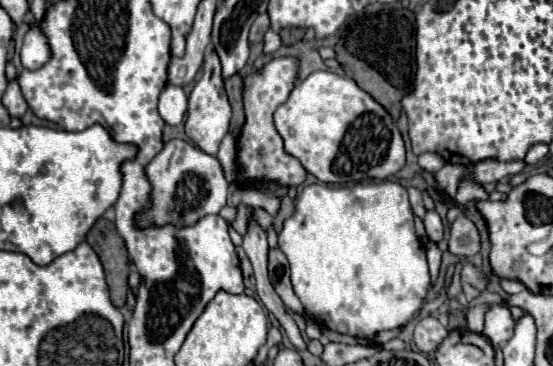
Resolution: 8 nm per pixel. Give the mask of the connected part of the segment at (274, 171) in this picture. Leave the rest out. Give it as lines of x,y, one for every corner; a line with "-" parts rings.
278,57
268,61
262,71
248,73
244,77
244,115
246,121
242,125
242,131
236,139
236,165
238,165
238,175
236,175
236,185
246,189
246,187
260,187
264,183
274,183
280,187
298,187
306,181
306,169
302,163
292,157
284,149
284,139
274,127
274,111
278,105
282,105
288,95
292,93
296,85
296,73
298,73
300,59
298,57

